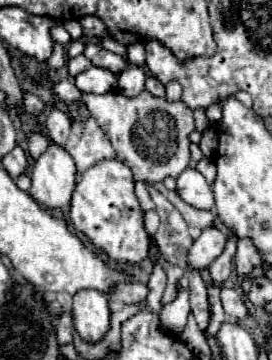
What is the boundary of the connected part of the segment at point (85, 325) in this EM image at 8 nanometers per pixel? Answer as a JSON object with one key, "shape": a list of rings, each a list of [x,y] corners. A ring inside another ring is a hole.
{"shape":[[[81,289],[73,295],[73,327],[85,341],[99,341],[109,329],[107,297],[95,289]]]}

